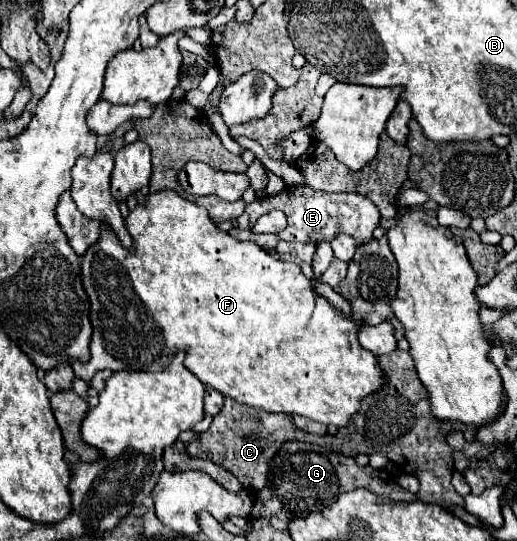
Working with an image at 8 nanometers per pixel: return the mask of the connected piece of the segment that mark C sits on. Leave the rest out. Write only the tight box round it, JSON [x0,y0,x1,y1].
[188,398,320,492]

